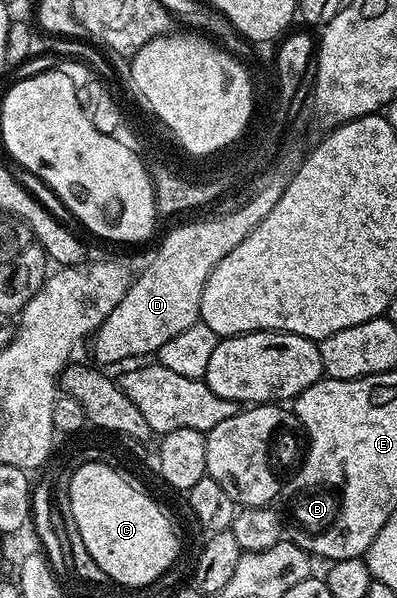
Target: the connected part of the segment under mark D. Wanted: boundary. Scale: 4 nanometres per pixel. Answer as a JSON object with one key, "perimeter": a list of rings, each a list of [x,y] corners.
{"perimeter":[[[287,176],[272,177],[268,185],[253,195],[252,201],[238,206],[233,213],[224,213],[209,221],[188,221],[170,230],[157,247],[152,262],[145,267],[144,274],[129,284],[118,307],[114,307],[114,311],[110,311],[108,318],[96,328],[90,341],[91,360],[97,366],[108,367],[104,365],[116,365],[127,357],[140,357],[143,353],[154,355],[162,343],[174,339],[174,335],[186,331],[186,327],[197,324],[202,291],[206,279],[210,279],[210,271],[214,271],[214,267],[222,263],[222,259],[226,259],[226,255],[230,255],[230,251],[234,251],[234,247],[238,247],[238,243],[242,243],[242,239],[246,239],[266,215],[270,215],[270,211],[274,211],[274,203],[282,199],[288,182]]]}

